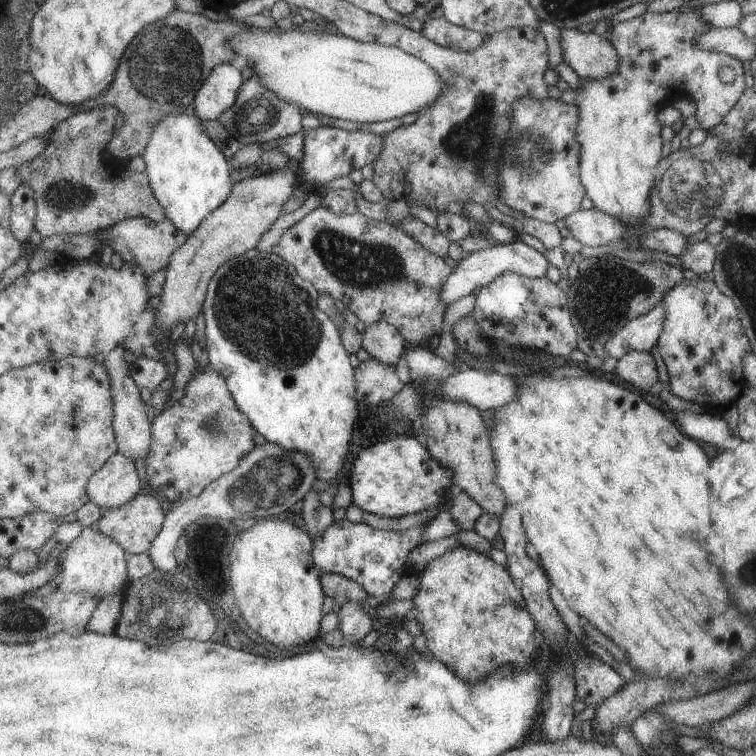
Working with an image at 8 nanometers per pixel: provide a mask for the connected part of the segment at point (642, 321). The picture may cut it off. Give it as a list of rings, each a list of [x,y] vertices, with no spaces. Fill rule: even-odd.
[[[659,302],[644,315],[628,320],[628,323],[603,345],[607,354],[617,360],[629,351],[649,352],[661,334],[664,314],[663,305]]]

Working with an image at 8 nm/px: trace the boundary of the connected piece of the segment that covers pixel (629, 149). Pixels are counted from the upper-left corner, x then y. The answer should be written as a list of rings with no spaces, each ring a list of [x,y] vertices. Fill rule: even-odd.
[[[691,7],[683,12],[679,12],[677,9],[672,9],[671,11],[662,13],[645,11],[637,17],[609,26],[611,33],[609,41],[611,42],[612,47],[616,49],[616,55],[618,58],[616,71],[610,75],[601,77],[600,79],[580,79],[579,87],[574,90],[574,104],[579,109],[576,126],[576,141],[580,144],[580,181],[581,184],[584,185],[585,194],[589,200],[591,200],[593,207],[598,208],[604,213],[609,213],[611,216],[617,217],[620,220],[620,224],[625,225],[628,228],[628,232],[616,243],[620,248],[636,248],[637,237],[642,235],[643,232],[640,229],[631,229],[630,226],[633,221],[643,223],[642,220],[646,219],[647,211],[650,211],[648,196],[650,195],[649,192],[651,192],[653,179],[655,179],[654,168],[661,159],[666,157],[661,156],[661,145],[665,144],[665,140],[661,140],[661,120],[657,120],[657,116],[661,116],[661,109],[665,108],[667,105],[672,105],[674,101],[682,98],[685,94],[695,103],[696,111],[694,117],[699,123],[699,129],[708,131],[711,127],[714,127],[725,116],[725,114],[727,114],[727,112],[732,110],[733,106],[739,102],[741,95],[744,94],[744,90],[746,89],[745,84],[743,84],[743,76],[745,76],[745,72],[743,72],[743,66],[741,66],[742,62],[740,60],[723,53],[708,51],[707,49],[696,47],[697,38],[710,27],[704,20],[701,20],[698,10],[698,8]],[[722,66],[729,66],[729,68],[734,70],[734,78],[732,82],[723,83],[719,80],[719,75],[717,75],[717,73]]]

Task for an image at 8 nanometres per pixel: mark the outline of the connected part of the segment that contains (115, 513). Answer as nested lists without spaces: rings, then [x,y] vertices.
[[[141,491],[132,499],[126,500],[123,504],[115,508],[104,510],[101,518],[95,522],[97,527],[104,535],[109,535],[124,548],[125,552],[131,555],[147,551],[152,544],[152,540],[160,534],[161,522],[164,522],[163,510],[157,504],[157,500]]]

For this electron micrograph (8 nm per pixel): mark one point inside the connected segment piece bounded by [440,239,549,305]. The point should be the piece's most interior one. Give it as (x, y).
(478, 268)

